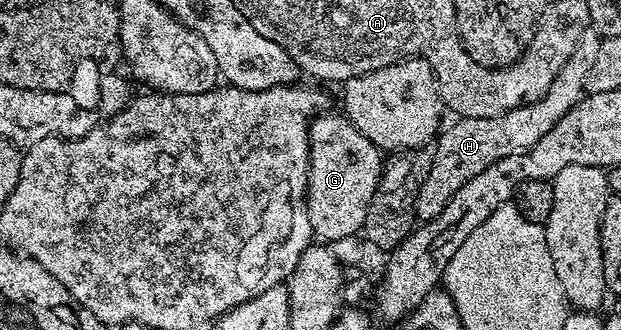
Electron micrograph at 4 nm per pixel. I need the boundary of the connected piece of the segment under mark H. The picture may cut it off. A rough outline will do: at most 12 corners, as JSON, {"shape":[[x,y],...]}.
{"shape":[[586,30],[545,95],[436,137],[417,215],[525,152],[581,100],[602,37]]}

